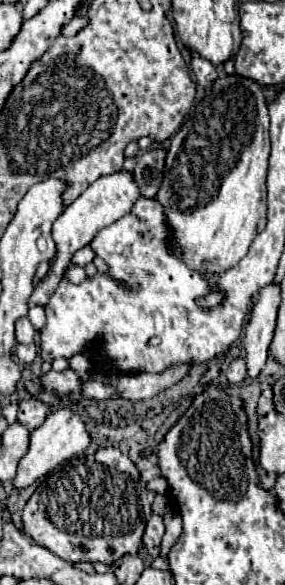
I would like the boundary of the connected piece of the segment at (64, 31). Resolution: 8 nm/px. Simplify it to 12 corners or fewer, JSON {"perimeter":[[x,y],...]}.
{"perimeter":[[73,17],[61,35],[73,37],[81,27],[87,25],[85,17]]}

